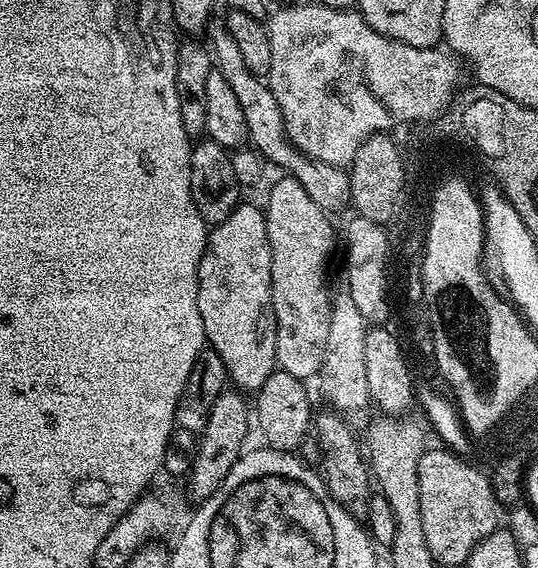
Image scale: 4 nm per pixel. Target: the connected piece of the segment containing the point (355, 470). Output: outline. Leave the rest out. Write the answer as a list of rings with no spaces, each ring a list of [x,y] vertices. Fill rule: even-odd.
[[[336,411],[316,413],[315,432],[317,428],[317,448],[321,451],[321,464],[319,471],[324,479],[327,490],[335,502],[342,506],[355,517],[365,515],[365,506],[369,503],[371,495],[371,473],[367,463],[366,453],[363,451],[362,441],[353,433],[353,428],[348,424],[344,415]]]

